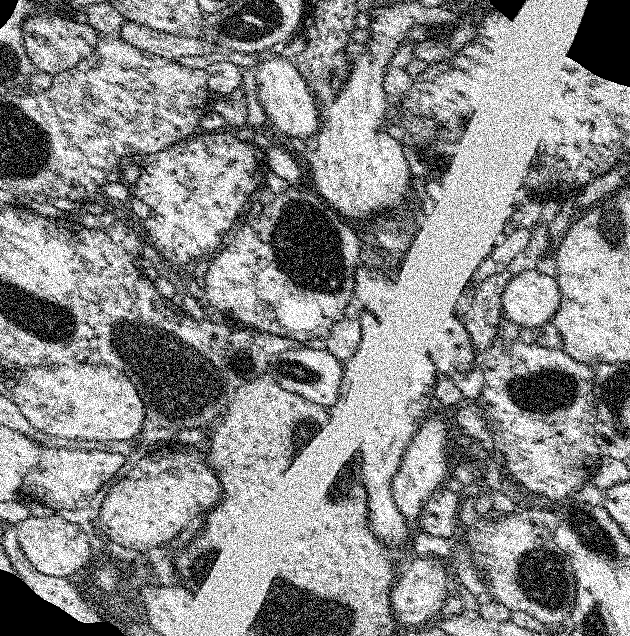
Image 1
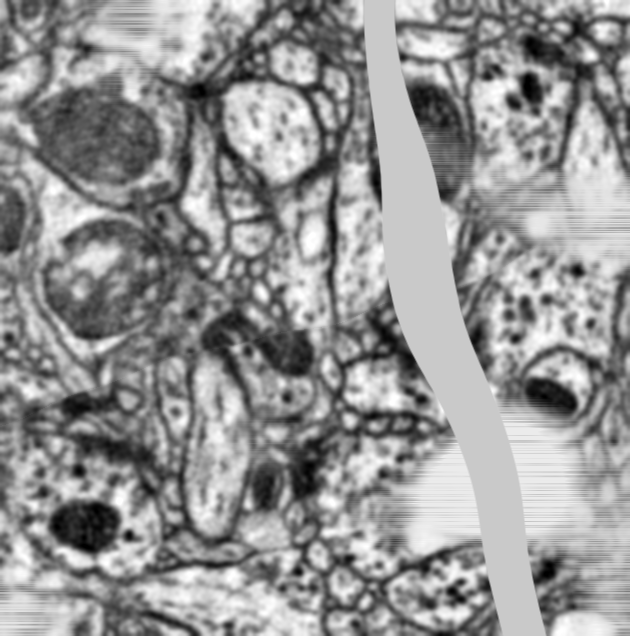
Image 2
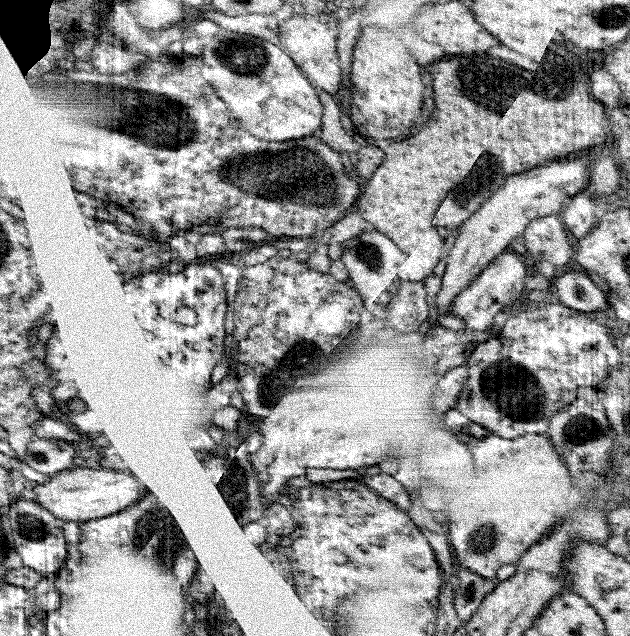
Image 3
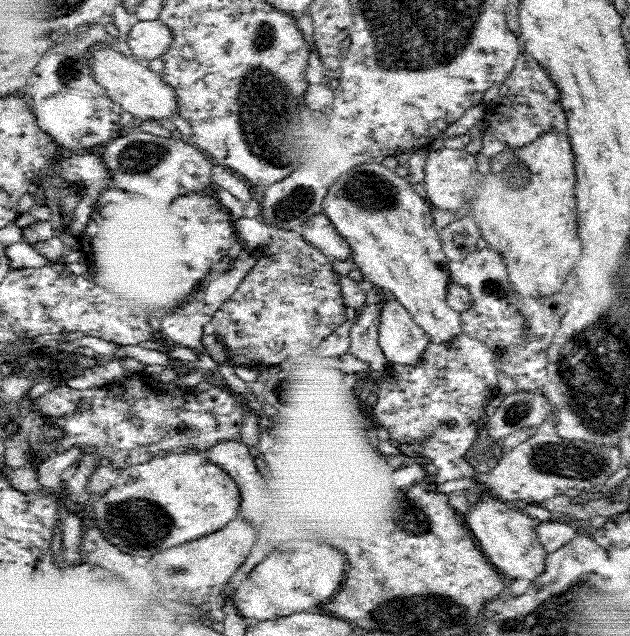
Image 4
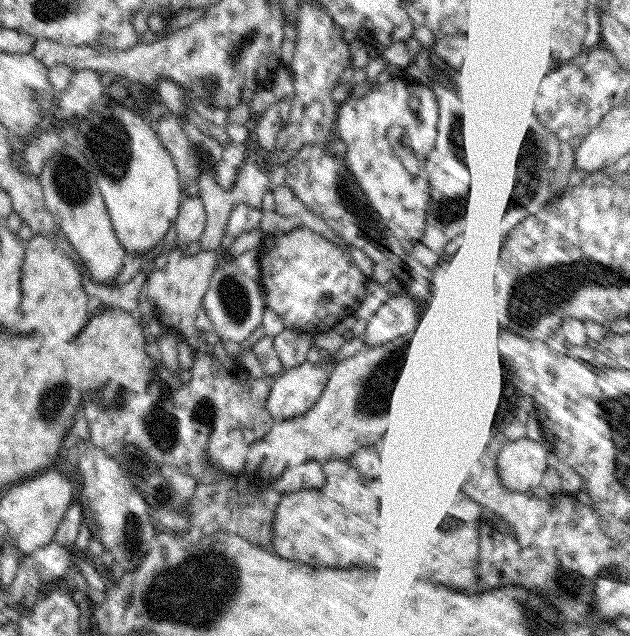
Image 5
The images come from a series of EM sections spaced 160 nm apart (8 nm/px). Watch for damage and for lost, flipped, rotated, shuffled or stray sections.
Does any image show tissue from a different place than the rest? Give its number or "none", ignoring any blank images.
2

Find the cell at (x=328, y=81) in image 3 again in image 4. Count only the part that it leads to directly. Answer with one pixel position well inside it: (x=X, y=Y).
(x=194, y=573)

